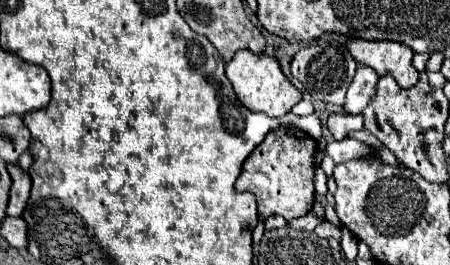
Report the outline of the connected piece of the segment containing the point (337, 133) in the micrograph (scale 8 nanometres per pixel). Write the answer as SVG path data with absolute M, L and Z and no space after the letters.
M331 113L327 117L327 129L331 131L335 141L341 141L347 137L349 131L363 129L361 115L345 115L345 113Z

